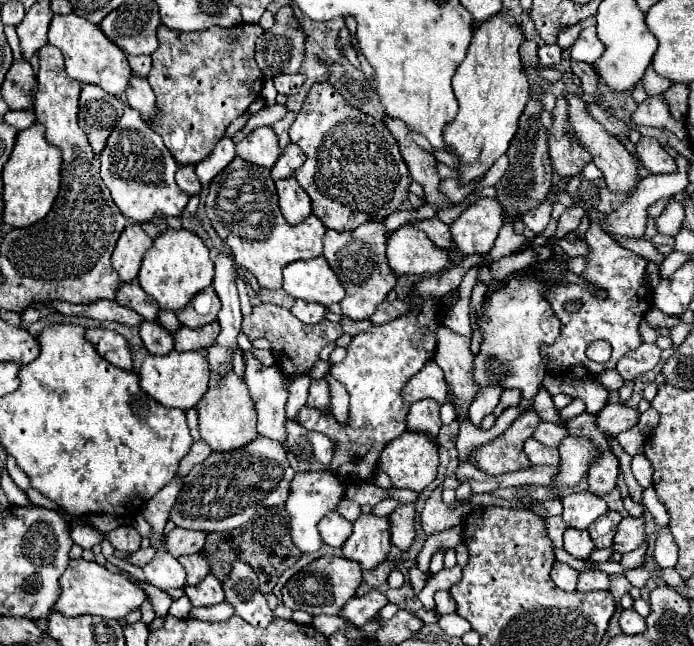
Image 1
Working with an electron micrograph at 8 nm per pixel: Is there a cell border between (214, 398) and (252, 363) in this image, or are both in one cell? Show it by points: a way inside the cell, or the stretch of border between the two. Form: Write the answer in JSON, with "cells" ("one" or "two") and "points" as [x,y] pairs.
{"cells":"two","points":[[243,378],[244,382],[246,383],[246,386],[248,387],[250,396],[252,397],[254,406],[256,407],[257,435],[259,436]]}

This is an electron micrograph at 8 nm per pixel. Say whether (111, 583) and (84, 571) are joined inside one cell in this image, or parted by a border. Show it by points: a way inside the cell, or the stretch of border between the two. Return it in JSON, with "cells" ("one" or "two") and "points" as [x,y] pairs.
{"cells":"one","points":[[97,582]]}

